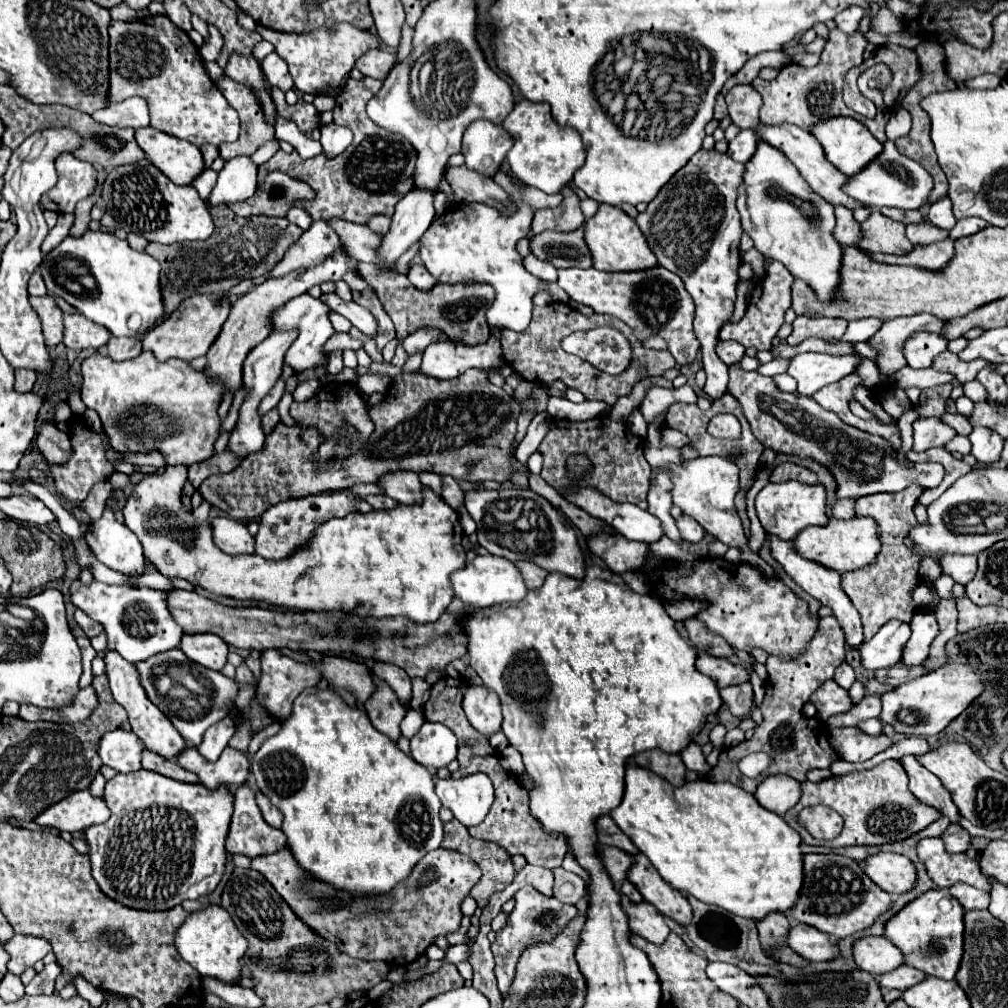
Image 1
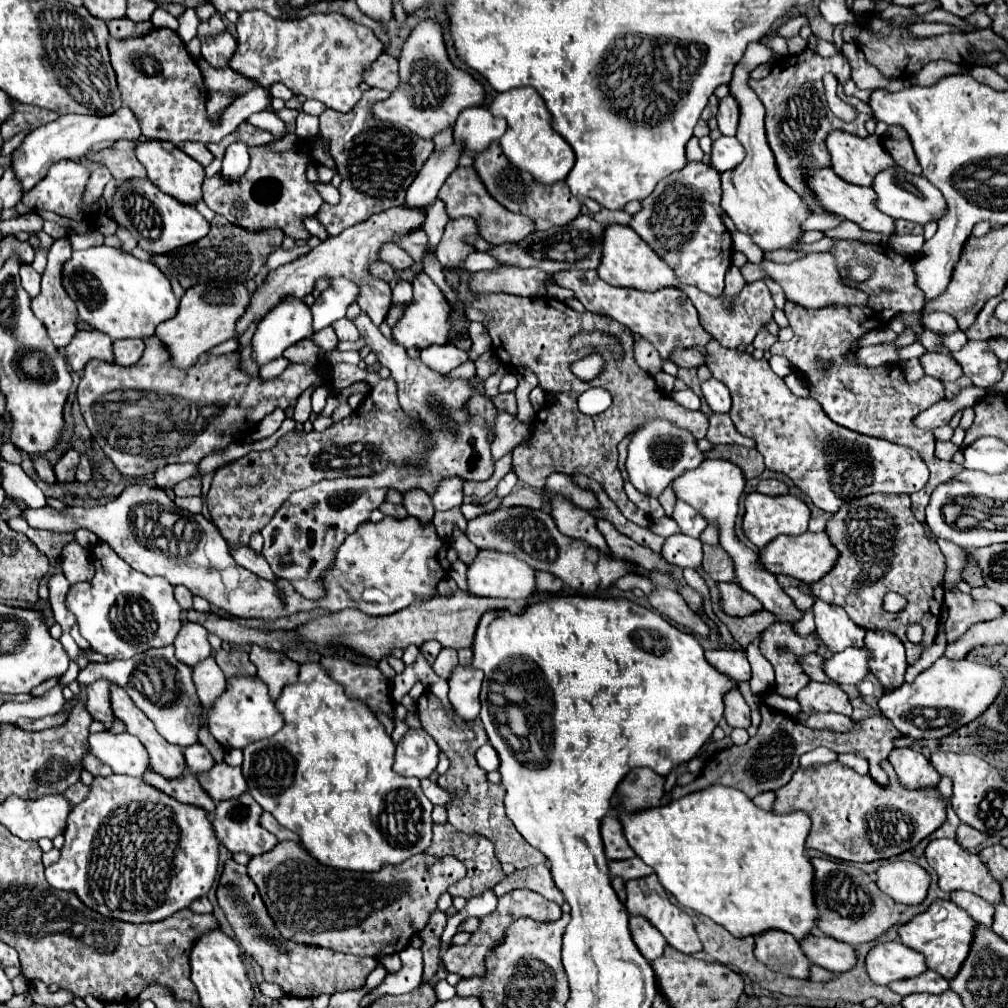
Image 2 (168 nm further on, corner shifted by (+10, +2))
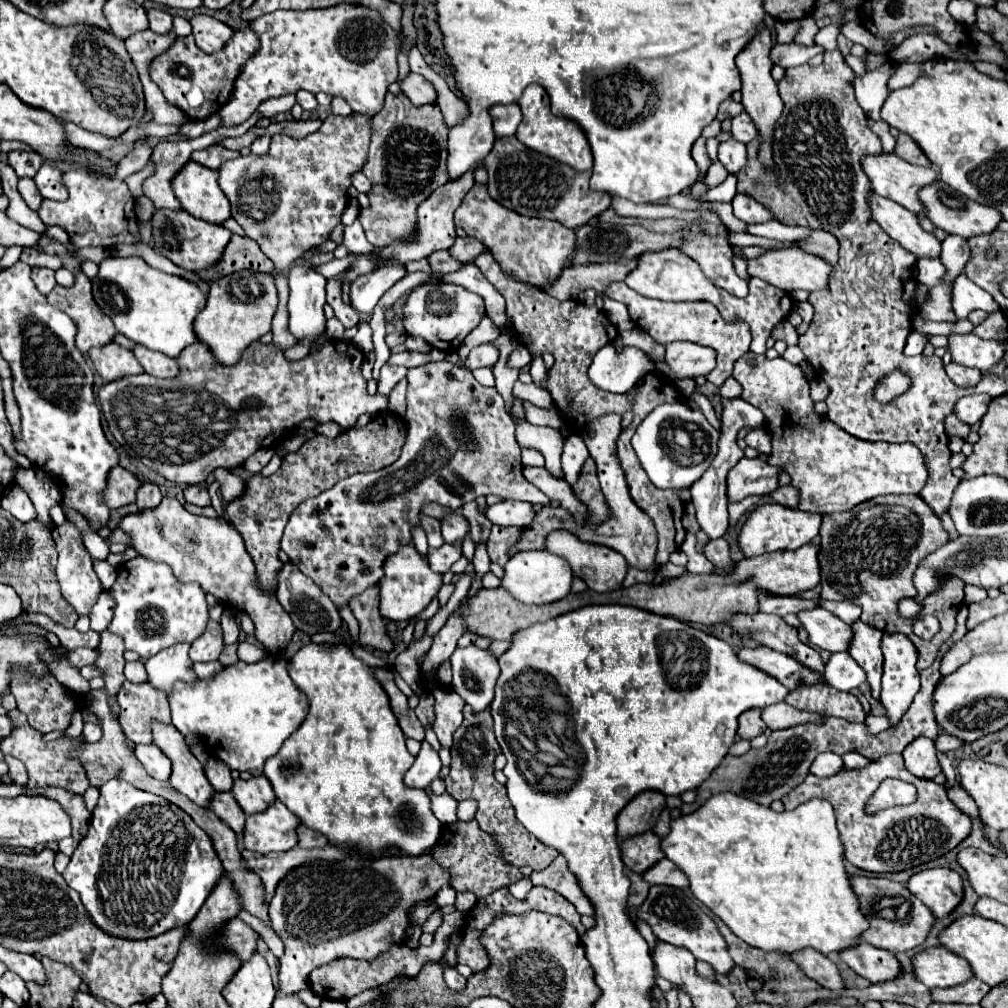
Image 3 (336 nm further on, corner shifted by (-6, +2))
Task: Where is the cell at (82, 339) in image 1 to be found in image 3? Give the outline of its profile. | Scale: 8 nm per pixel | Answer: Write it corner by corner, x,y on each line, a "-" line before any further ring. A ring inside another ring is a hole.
106,343
104,347
94,347
88,351
90,361
96,367
96,373
104,379
104,383
116,381
124,375
140,375
144,369
136,361
130,349
120,347
118,343

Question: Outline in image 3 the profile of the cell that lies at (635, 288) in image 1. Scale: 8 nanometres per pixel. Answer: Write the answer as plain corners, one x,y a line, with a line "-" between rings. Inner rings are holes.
622,281
610,283
604,291
604,297
624,303
630,311
632,321
640,329
648,331
648,335
652,335
662,345
668,345
672,341
692,341
692,343
698,343
698,345
714,347
717,353
716,367
706,376
706,379
717,387
721,387
724,381
732,375
734,361
740,355
744,355
750,347
748,325
746,323
732,323
732,325
724,323
718,309
708,301
680,301
680,303
658,301
658,299
638,295
636,291
628,289
626,283
622,283
-
674,307
676,307
676,311
674,311

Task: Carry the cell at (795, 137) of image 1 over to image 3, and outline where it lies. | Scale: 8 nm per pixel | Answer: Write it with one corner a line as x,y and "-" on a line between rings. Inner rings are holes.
870,193
868,203
872,219
904,249
912,251
916,257
940,255
940,241
918,225
918,217
912,211
878,193

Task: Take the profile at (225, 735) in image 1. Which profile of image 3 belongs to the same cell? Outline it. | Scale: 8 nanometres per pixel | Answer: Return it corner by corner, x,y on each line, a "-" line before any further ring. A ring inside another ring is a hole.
208,757
206,765
204,765
204,773
206,773
210,785
216,791
230,791
230,787
232,787
232,775
230,775
228,765
220,763
216,757

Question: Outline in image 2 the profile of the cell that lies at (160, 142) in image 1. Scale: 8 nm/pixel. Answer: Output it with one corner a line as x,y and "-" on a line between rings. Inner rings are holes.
146,141
138,143
136,147
138,161
146,167
148,179
164,193
174,197
176,201
182,201
184,205
196,205
202,199
202,181
204,181
204,167
188,157
184,151
180,151
176,145
168,141

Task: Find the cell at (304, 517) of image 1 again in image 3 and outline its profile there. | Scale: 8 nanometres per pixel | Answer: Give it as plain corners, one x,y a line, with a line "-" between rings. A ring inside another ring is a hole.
432,361
426,365
408,369
408,411
404,415
408,427
408,439
402,455
390,467
356,473
338,481
332,489
300,503
284,529
280,549
290,557
304,575
308,575
324,595
332,599
336,607
346,605
352,597
372,587
382,579
382,563
398,543
412,541
410,527
418,525
418,515
424,503
436,501
444,507
458,509
480,495
498,495
500,499
528,501
532,505
550,505
550,499
542,495
522,475
520,447
514,437
514,423
504,409
496,387
480,385
472,371
450,361

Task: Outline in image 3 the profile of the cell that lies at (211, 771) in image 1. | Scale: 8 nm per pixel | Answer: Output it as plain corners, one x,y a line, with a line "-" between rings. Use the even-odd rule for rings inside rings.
256,775
250,779
234,779
232,795
246,815
264,811
276,799
272,785
268,785
268,779
264,775

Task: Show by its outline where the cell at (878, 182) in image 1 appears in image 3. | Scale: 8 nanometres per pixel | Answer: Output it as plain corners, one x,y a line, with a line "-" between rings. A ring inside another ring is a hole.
934,181
930,185
924,185
918,189
918,197
924,205
924,217
930,219
936,227
944,229
946,233
956,233
962,237
974,237
982,233
992,233
996,229
996,223
1002,219
1000,213
992,207
984,207
980,203
972,203
970,199
964,199
960,193
952,191
944,181

